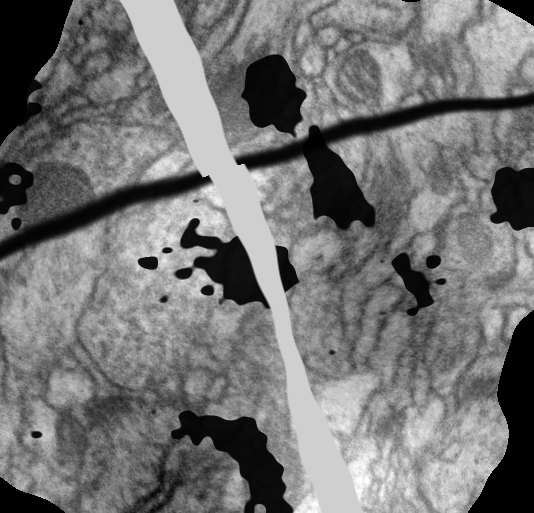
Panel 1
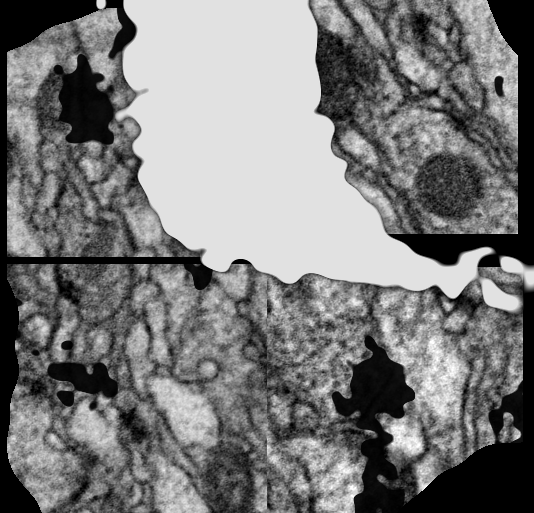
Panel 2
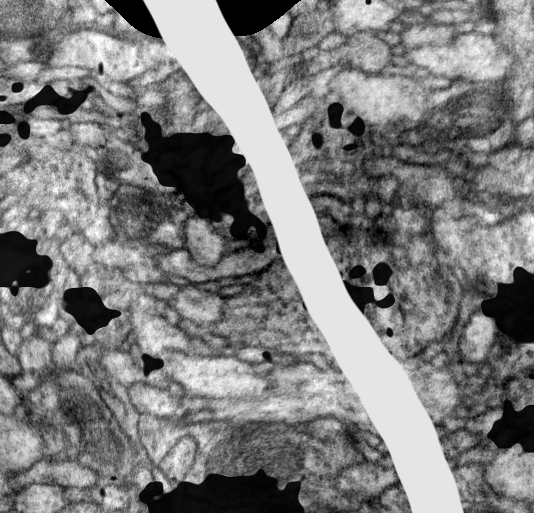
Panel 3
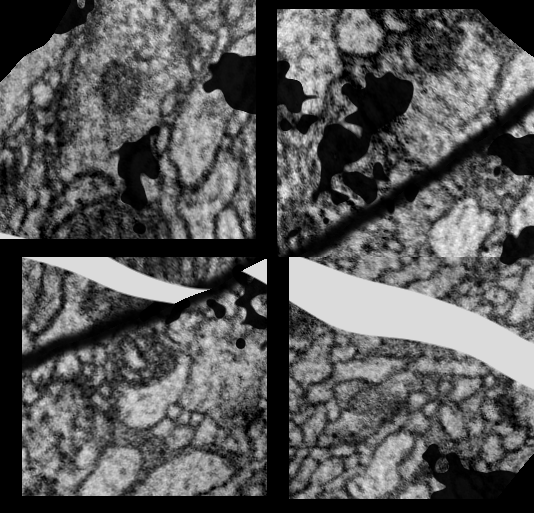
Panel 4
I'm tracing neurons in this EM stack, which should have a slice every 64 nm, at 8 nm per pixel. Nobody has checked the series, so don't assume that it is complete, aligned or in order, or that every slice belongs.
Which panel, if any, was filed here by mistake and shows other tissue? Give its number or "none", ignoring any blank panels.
none

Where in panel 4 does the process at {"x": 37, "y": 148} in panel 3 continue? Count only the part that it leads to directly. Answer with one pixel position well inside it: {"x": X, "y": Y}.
{"x": 225, "y": 376}

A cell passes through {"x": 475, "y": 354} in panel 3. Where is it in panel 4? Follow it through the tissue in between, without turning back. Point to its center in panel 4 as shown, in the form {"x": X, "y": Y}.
{"x": 360, "y": 28}

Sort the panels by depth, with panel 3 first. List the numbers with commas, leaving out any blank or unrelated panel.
3, 1, 2, 4

